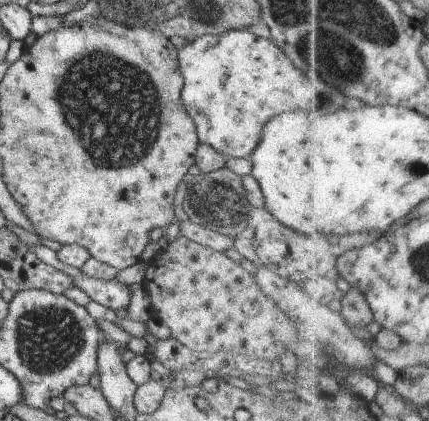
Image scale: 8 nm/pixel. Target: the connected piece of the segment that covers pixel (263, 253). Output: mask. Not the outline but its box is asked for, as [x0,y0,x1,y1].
[233,207,385,280]

